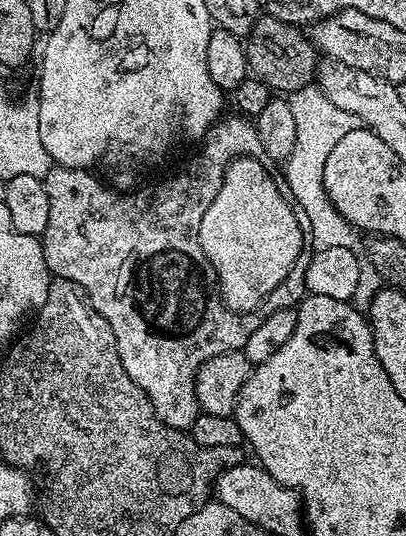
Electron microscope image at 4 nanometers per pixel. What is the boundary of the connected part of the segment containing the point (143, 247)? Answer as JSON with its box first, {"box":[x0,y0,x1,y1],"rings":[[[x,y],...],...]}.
{"box":[43,116,266,432],"rings":[[[244,116],[236,117],[222,117],[209,129],[208,134],[200,143],[200,146],[202,145],[201,151],[186,164],[185,170],[171,175],[170,178],[163,179],[162,182],[155,183],[154,186],[147,187],[146,190],[137,188],[132,192],[122,192],[112,185],[106,184],[104,186],[96,178],[96,173],[56,164],[51,166],[43,179],[47,188],[48,201],[47,228],[43,235],[43,245],[45,259],[50,271],[56,277],[66,278],[81,286],[81,289],[85,291],[85,297],[107,320],[107,324],[111,324],[111,332],[115,336],[119,348],[119,360],[123,360],[123,368],[127,368],[127,376],[131,376],[131,380],[135,380],[135,384],[139,384],[139,388],[143,388],[147,400],[151,400],[151,408],[155,408],[155,416],[159,416],[159,420],[163,420],[163,424],[186,432],[192,431],[199,413],[197,397],[195,396],[195,376],[199,372],[199,368],[207,360],[211,360],[211,356],[219,356],[223,352],[231,352],[232,350],[244,350],[247,340],[251,337],[251,332],[255,332],[255,328],[259,328],[262,320],[260,313],[241,313],[231,311],[225,306],[218,290],[216,272],[197,241],[197,229],[200,227],[200,221],[203,220],[203,214],[210,207],[211,202],[215,200],[216,193],[219,192],[220,185],[223,184],[225,169],[233,162],[234,158],[257,158],[261,160],[266,157],[263,143],[259,140],[259,134],[256,132],[254,123]]]}

